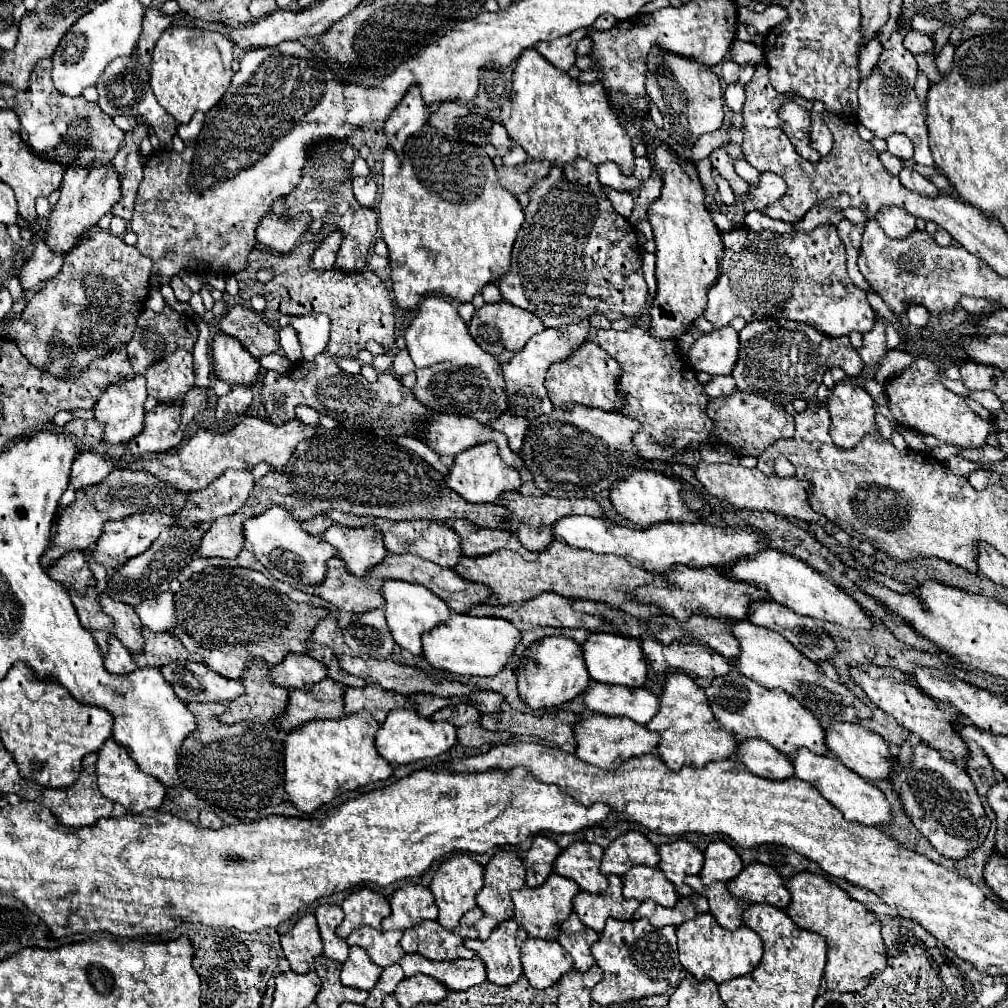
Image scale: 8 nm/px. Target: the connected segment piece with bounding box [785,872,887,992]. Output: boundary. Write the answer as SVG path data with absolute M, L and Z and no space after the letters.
M801 872L785 882L791 902L785 908L787 916L803 930L817 932L827 942L827 966L823 972L825 984L833 992L859 992L887 966L887 954L881 940L881 922L861 902L853 902L845 890L825 880L823 876Z

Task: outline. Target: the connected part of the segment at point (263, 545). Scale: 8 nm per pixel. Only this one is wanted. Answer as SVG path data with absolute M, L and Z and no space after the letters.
M271 506L263 514L245 522L245 540L251 544L255 558L269 570L269 574L293 588L317 586L325 580L327 560L337 556L337 550L321 538L311 536L283 506Z

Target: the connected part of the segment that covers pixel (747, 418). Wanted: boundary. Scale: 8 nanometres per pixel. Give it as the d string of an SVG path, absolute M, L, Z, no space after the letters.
M735 390L731 396L713 398L707 404L707 416L713 420L713 430L709 440L719 440L735 450L737 456L759 456L767 446L781 438L791 438L795 432L793 416L785 412L783 404L775 404L759 394Z

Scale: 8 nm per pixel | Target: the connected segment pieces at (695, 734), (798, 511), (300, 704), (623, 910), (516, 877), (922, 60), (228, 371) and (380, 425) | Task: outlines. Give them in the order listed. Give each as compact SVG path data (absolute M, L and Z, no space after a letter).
M671 674L667 678L661 694L661 708L657 716L647 724L647 728L661 734L663 740L659 744L659 756L671 770L679 770L681 766L703 768L709 762L731 758L737 754L739 746L737 736L723 730L715 720L705 690L699 688L687 674Z
M699 462L697 470L695 470L697 480L707 488L709 494L729 502L735 508L751 508L751 510L769 510L775 514L783 514L787 518L797 518L803 522L817 522L825 528L825 532L829 536L835 536L839 542L847 542L845 546L851 548L859 548L861 552L869 552L875 554L877 548L873 544L865 544L865 540L857 540L851 538L849 534L845 534L843 530L839 530L833 522L829 522L827 518L823 518L821 514L813 512L809 500L807 500L807 492L811 490L811 484L805 480L797 480L797 478L777 478L777 476L765 476L763 472L759 472L757 468L747 470L743 466L731 466L731 464L703 464Z
M331 678L319 682L319 690L315 690L315 694L299 694L299 690L291 690L287 714L283 714L283 722L279 722L277 728L289 732L291 728L299 728L311 720L343 718L343 694L343 684Z
M609 876L609 886L601 894L579 892L573 898L573 912L587 928L593 928L597 934L603 932L607 918L631 920L637 908L639 908L637 900L623 898L619 876Z
M501 850L497 852L489 864L485 866L485 886L483 890L477 894L477 906L483 910L483 918L475 924L479 938L487 940L493 932L493 928L509 918L513 918L513 902L511 902L511 890L519 890L525 886L525 866L521 862L521 858L513 852Z
M931 52L917 56L917 64L919 64L919 70L927 76L929 82L937 82L939 80L939 72L935 68L935 56Z
M217 334L213 340L215 376L229 386L255 386L259 382L259 360L247 356L247 350L227 334Z
M325 352L319 354L315 362L295 364L289 374L269 370L261 382L261 398L273 424L283 424L295 418L295 406L307 404L319 414L331 416L335 422L339 422L339 426L349 430L375 430L377 436L417 438L421 434L421 426L435 414L435 410L423 406L413 392L405 388L401 380L397 380L397 376L385 372L371 384L361 374L353 376L343 372Z

